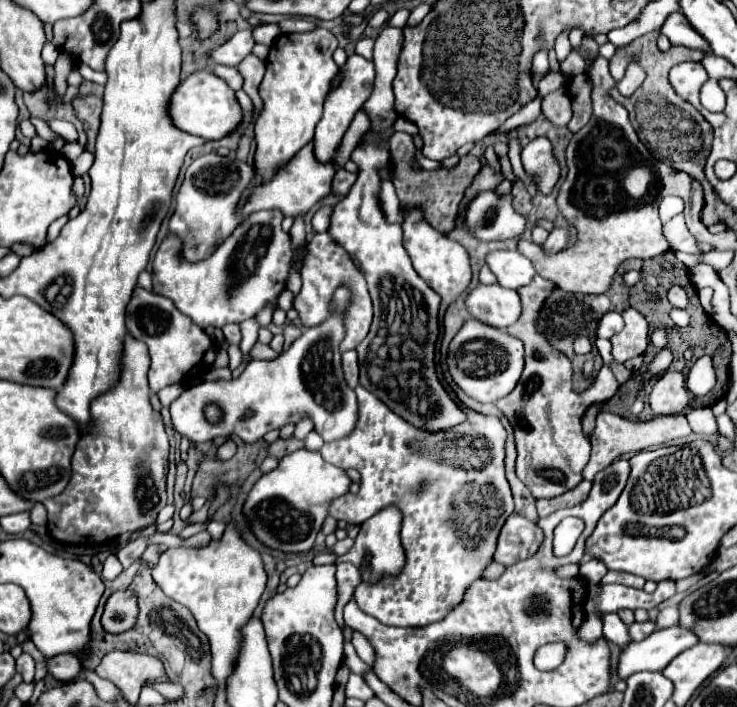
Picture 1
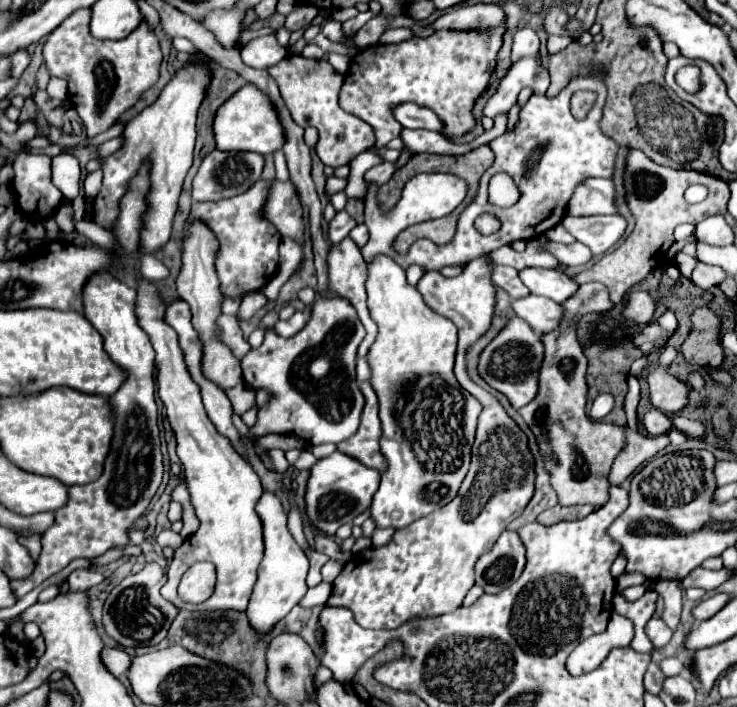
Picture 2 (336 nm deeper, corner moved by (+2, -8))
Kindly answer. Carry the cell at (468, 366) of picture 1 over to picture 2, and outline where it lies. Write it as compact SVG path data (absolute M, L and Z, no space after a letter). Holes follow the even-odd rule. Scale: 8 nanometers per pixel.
M512 318L504 330L484 348L480 354L480 376L498 392L508 396L510 404L514 408L526 406L530 400L538 394L538 370L544 360L544 346L540 340L540 334L536 334L530 324L522 318Z

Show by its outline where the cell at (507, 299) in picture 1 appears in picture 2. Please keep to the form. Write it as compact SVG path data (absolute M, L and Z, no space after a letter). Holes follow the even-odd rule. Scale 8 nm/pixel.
M536 294L514 300L512 306L514 306L516 316L524 318L532 326L532 330L538 334L552 332L554 328L560 326L564 318L564 308L560 304L556 304L550 298L536 296Z

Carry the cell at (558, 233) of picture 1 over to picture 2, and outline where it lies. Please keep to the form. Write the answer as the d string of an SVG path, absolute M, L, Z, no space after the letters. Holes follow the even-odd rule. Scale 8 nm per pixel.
M566 216L562 220L562 226L582 244L588 244L592 248L594 256L604 254L608 248L612 248L626 232L628 222L622 216L584 216L574 218Z

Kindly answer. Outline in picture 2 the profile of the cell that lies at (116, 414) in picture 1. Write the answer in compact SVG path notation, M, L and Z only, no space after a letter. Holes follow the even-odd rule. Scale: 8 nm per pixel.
M96 272L82 290L84 316L104 336L108 356L128 372L126 384L110 398L116 414L116 428L112 448L104 464L104 472L96 482L86 486L70 486L70 500L56 510L56 522L42 534L42 552L35 563L34 572L22 580L10 580L16 598L28 594L46 578L64 570L72 558L94 558L114 546L126 546L128 528L138 516L144 514L152 496L162 482L162 454L156 422L154 402L154 348L148 334L138 326L134 316L136 290L122 284L110 272Z

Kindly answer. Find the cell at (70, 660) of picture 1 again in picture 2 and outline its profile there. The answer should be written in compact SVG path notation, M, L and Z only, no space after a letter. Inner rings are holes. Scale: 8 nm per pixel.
M104 648L102 658L104 658L106 668L108 668L116 678L122 676L122 674L126 674L128 668L130 668L130 664L132 664L132 656L126 654L126 652L120 650L120 648Z

